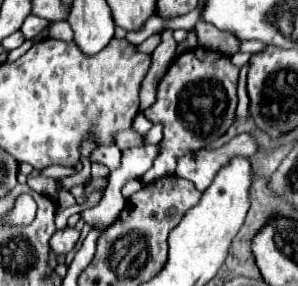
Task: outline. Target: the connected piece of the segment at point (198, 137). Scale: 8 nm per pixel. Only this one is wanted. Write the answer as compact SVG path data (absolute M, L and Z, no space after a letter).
M198 47L172 61L172 67L158 85L156 103L144 111L152 123L164 123L162 151L156 161L168 161L168 175L174 173L178 157L202 149L226 133L236 113L236 87L238 67L234 67L230 57L222 53Z

